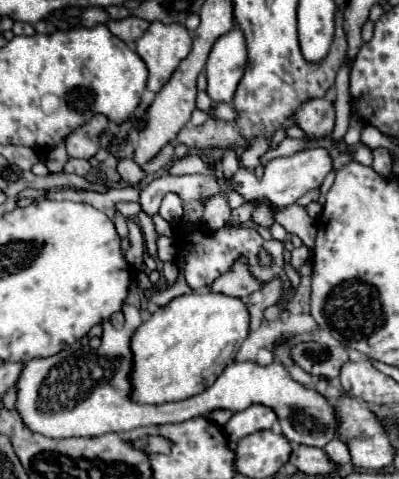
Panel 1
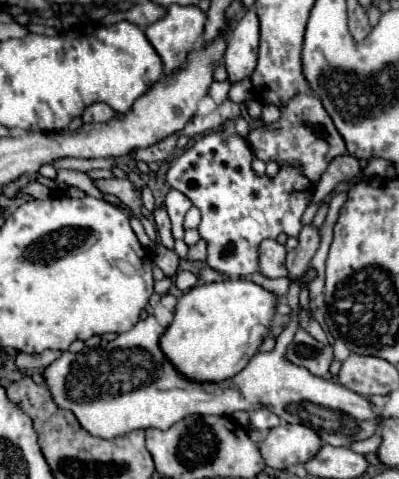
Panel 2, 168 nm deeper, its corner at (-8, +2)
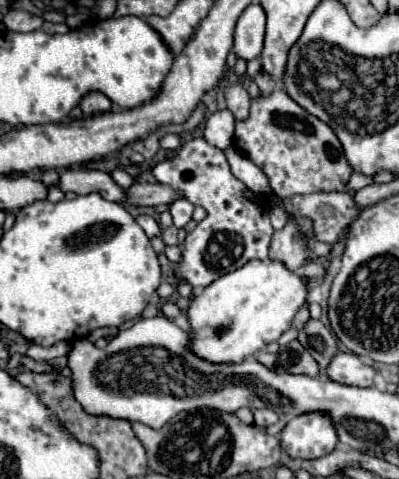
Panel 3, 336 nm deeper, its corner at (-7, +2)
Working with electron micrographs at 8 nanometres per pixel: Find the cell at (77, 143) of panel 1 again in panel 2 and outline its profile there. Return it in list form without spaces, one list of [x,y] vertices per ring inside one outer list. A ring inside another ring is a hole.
[[[92,103],[90,107],[84,109],[82,121],[84,123],[102,123],[102,121],[112,119],[114,115],[116,115],[116,111],[110,105],[106,105],[106,103]]]

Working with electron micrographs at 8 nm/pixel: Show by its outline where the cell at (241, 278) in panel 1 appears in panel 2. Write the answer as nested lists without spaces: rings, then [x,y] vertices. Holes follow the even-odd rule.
[[[264,239],[264,243],[260,243],[260,269],[262,275],[266,277],[286,277],[288,269],[286,269],[286,245],[278,243],[276,239]]]

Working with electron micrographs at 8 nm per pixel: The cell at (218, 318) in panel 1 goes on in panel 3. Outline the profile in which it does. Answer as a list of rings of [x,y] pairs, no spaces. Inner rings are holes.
[[[249,261],[241,269],[219,277],[191,299],[187,309],[191,325],[189,347],[209,363],[241,363],[289,329],[305,297],[305,279],[285,269],[283,263]]]

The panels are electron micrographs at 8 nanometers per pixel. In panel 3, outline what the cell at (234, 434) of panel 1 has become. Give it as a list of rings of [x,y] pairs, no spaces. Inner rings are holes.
[[[257,409],[253,413],[255,413],[255,425],[259,427],[267,427],[277,421],[277,413],[273,413],[271,409]]]

